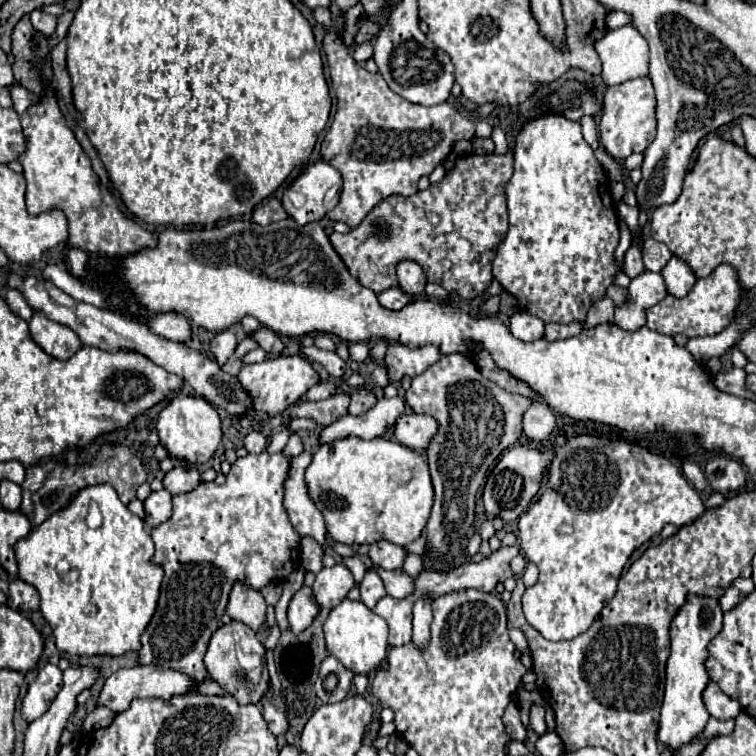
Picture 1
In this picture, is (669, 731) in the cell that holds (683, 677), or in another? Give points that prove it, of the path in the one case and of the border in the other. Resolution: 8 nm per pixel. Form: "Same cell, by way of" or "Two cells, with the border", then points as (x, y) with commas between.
Same cell, by way of (668, 721)

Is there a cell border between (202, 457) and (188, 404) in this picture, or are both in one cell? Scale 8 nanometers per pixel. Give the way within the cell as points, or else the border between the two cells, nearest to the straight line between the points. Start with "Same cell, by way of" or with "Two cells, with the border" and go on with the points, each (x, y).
Same cell, by way of (199, 439)

